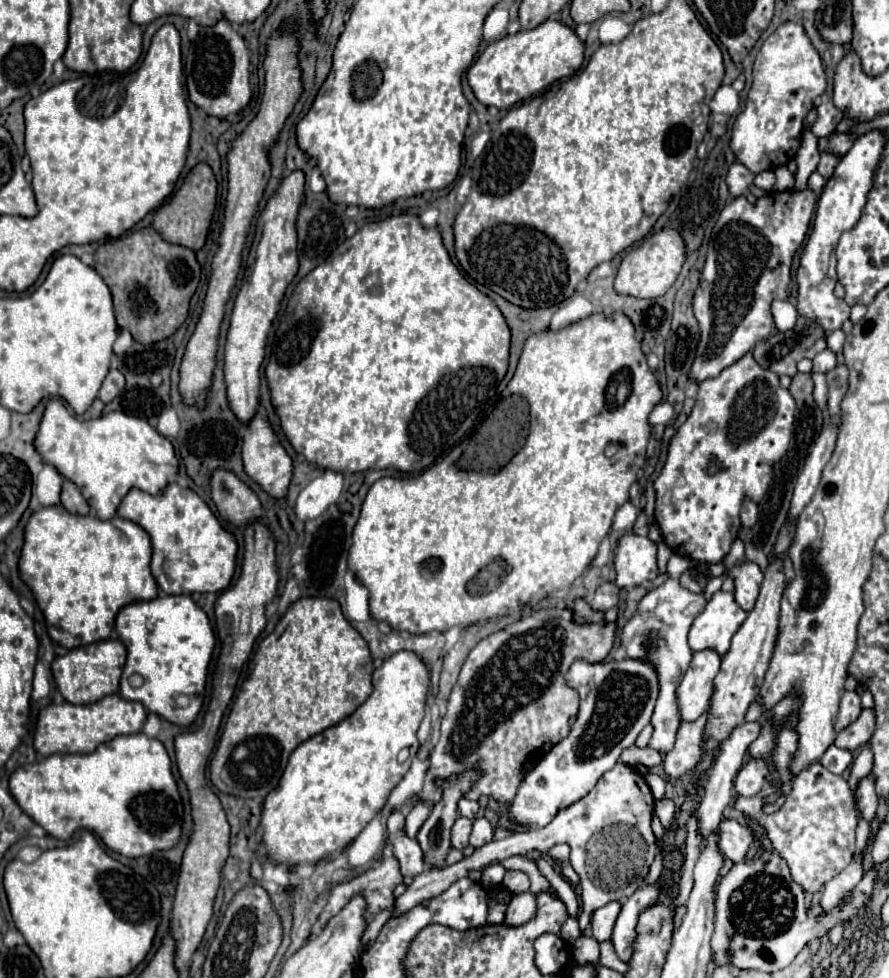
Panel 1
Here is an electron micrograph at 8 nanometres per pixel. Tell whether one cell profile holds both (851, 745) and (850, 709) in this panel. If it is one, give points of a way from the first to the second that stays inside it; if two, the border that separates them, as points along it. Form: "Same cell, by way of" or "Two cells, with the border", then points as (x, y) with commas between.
Two cells, with the border (837, 733), (855, 722), (861, 715), (862, 709)

